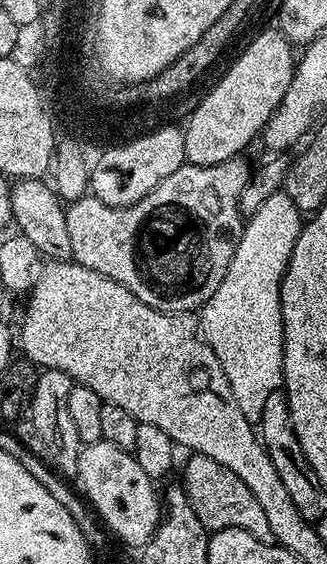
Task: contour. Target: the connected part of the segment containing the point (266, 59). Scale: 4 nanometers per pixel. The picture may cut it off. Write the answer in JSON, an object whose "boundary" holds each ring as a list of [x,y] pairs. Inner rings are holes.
{"boundary":[[[279,30],[264,31],[232,64],[228,72],[217,81],[212,87],[212,92],[197,105],[188,119],[188,127],[183,128],[184,132],[184,157],[187,162],[197,163],[205,167],[221,163],[227,159],[235,159],[241,154],[243,147],[252,143],[252,138],[259,136],[264,127],[270,121],[274,109],[286,97],[286,89],[290,89],[292,72],[294,70],[293,44],[288,42],[287,37],[281,35]]]}

